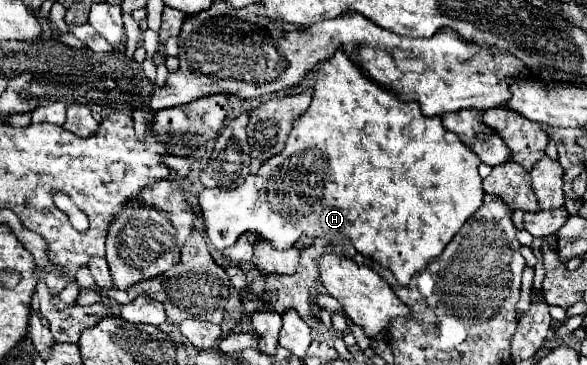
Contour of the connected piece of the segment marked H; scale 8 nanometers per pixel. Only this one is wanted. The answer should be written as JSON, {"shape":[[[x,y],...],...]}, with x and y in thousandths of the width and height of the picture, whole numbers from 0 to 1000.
{"shape":[[[574,142],[564,164],[550,170],[540,192],[540,230],[533,247],[533,274],[530,290],[523,296],[523,307],[503,334],[503,351],[496,356],[496,373],[489,384],[489,400],[482,405],[482,416],[475,427],[465,427],[462,438],[448,444],[438,477],[424,477],[421,493],[414,499],[414,510],[407,510],[404,521],[380,521],[380,515],[363,515],[363,521],[342,521],[336,532],[336,559],[339,559],[339,586],[349,608],[349,636],[356,647],[356,663],[370,679],[390,679],[400,668],[400,658],[417,641],[417,636],[438,636],[445,658],[462,663],[465,679],[472,685],[489,685],[499,679],[516,647],[526,652],[550,652],[560,658],[560,674],[571,668],[584,668],[588,658],[595,658],[605,685],[612,696],[618,696],[622,707],[629,707],[632,718],[646,723],[649,734],[659,734],[670,745],[670,756],[676,762],[680,784],[693,784],[700,756],[710,751],[714,740],[721,740],[727,729],[731,712],[744,707],[755,679],[768,663],[768,652],[782,636],[782,625],[809,586],[809,575],[823,559],[823,515],[819,515],[819,482],[813,471],[813,455],[819,449],[816,427],[809,427],[809,416],[802,416],[796,400],[789,400],[789,389],[761,362],[751,340],[751,329],[741,323],[727,323],[717,312],[714,290],[707,279],[683,279],[670,252],[646,241],[639,225],[632,225],[584,142]]]}

